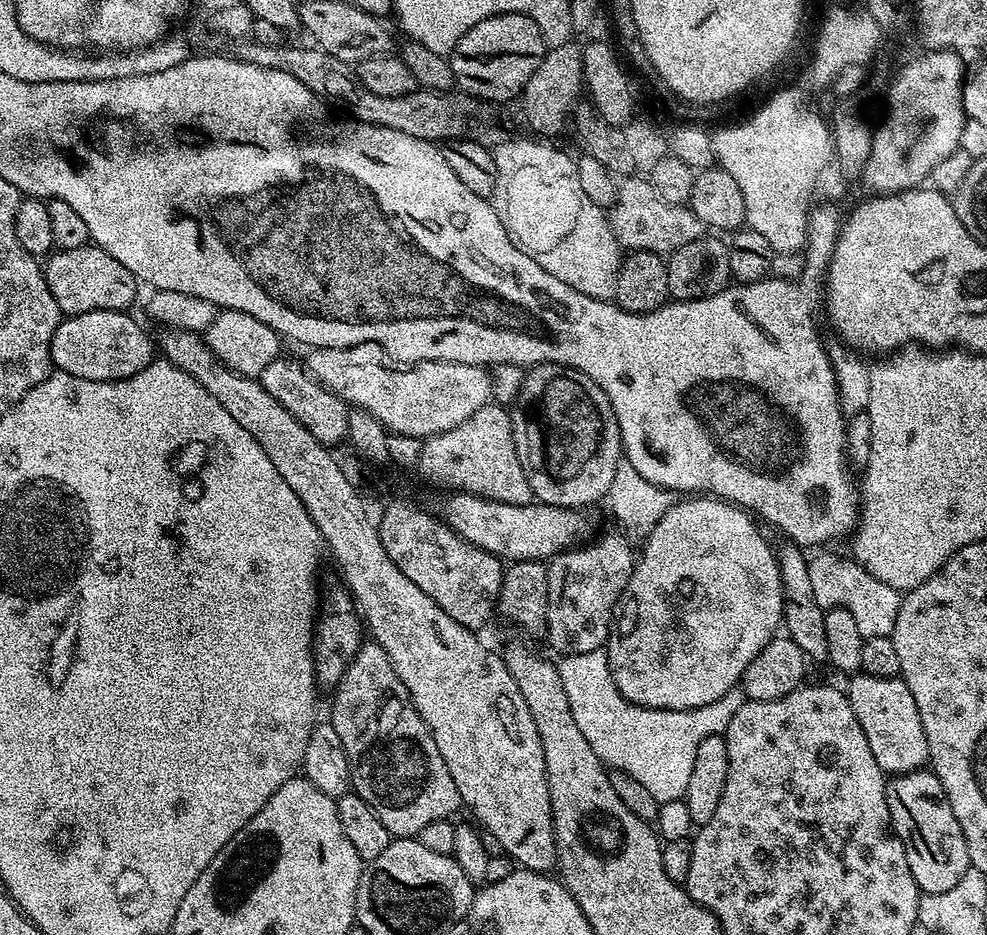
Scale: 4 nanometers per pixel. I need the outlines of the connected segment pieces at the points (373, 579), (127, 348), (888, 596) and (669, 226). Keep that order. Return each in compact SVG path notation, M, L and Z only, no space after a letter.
M236 382L232 389L226 393L226 399L231 404L237 414L242 418L242 422L246 422L246 426L250 426L250 430L254 430L254 434L258 434L258 438L262 438L262 446L266 446L266 450L270 450L270 454L274 458L274 462L278 462L278 466L282 466L282 470L286 474L289 485L294 489L297 497L302 501L303 507L308 508L316 515L318 523L324 527L324 532L328 535L332 542L334 555L346 566L346 574L350 574L350 582L354 582L354 590L358 590L358 598L362 598L362 606L366 610L366 618L372 627L372 635L379 651L388 655L390 662L390 670L394 670L394 678L398 678L398 682L406 690L406 698L410 698L410 702L416 708L416 712L422 718L422 722L426 722L426 726L430 730L430 734L434 738L434 746L438 746L438 754L442 754L442 762L446 762L446 770L450 770L450 778L454 778L454 786L458 786L458 794L460 795L461 805L466 809L469 808L478 821L479 827L484 832L494 834L494 838L500 843L500 851L505 856L512 857L513 861L521 868L529 868L531 872L547 872L551 873L557 867L556 863L556 839L554 838L554 826L552 825L552 811L550 810L550 790L548 789L548 779L546 778L546 762L542 754L542 742L538 738L538 730L534 726L534 718L530 714L530 710L526 706L526 702L522 698L522 690L518 690L518 682L514 682L514 678L510 678L510 670L506 670L504 665L503 655L499 651L491 652L482 641L479 640L477 633L473 629L462 626L458 622L454 622L454 618L450 618L450 614L446 614L446 610L442 610L442 606L438 606L438 602L434 602L434 598L430 598L430 594L426 594L422 590L418 590L418 585L415 584L414 578L410 578L410 574L406 574L406 570L402 570L400 563L392 557L390 550L384 541L384 534L379 523L375 524L370 517L370 509L364 505L364 499L358 494L356 483L352 481L349 469L343 468L322 445L319 444L317 437L306 429L301 428L296 421L290 419L286 413L280 409L272 400L265 394L263 388L256 382Z
M95 308L85 312L65 315L61 320L54 341L57 361L87 376L107 380L121 380L138 374L150 362L158 359L153 329L132 310Z
M838 554L813 555L809 559L807 570L815 601L821 608L827 610L838 607L849 610L857 625L858 634L865 640L892 635L902 599L896 588L874 578L868 570L848 556L841 558Z
M640 174L629 175L619 181L616 200L611 204L607 217L614 238L620 243L621 249L628 252L671 254L706 232L704 224L687 204L666 202L666 198L654 190L651 179Z

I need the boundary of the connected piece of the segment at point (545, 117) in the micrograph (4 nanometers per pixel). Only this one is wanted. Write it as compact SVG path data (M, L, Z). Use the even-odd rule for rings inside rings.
M574 42L548 48L530 76L520 95L520 104L528 108L528 116L536 126L536 134L541 137L560 133L573 115L574 107L579 101L583 89L583 51Z

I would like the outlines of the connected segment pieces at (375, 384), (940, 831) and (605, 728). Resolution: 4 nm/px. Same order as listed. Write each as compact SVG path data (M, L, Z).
M369 336L359 344L327 344L292 338L287 341L286 358L293 367L299 369L308 379L315 381L320 388L337 396L347 408L363 412L378 422L391 434L427 438L437 436L439 432L466 422L474 410L492 400L492 377L479 364L459 364L441 360L396 360L385 350L383 343L376 336Z
M921 770L891 777L886 783L886 806L890 810L892 829L906 850L910 874L914 874L921 893L946 891L955 886L970 867L966 838L935 772Z
M604 648L590 650L586 654L570 654L560 656L556 664L558 674L562 678L562 687L566 689L566 699L570 701L570 714L574 714L574 722L578 722L578 730L590 742L590 750L598 754L598 758L609 769L617 768L637 782L642 782L650 794L661 804L671 800L682 800L686 794L686 786L690 783L690 773L694 770L694 757L698 755L698 746L706 738L719 736L730 726L730 718L738 714L745 702L743 687L730 689L722 698L714 698L706 706L682 710L662 710L638 706L622 696L618 686L614 686L614 678L610 674L610 662Z

